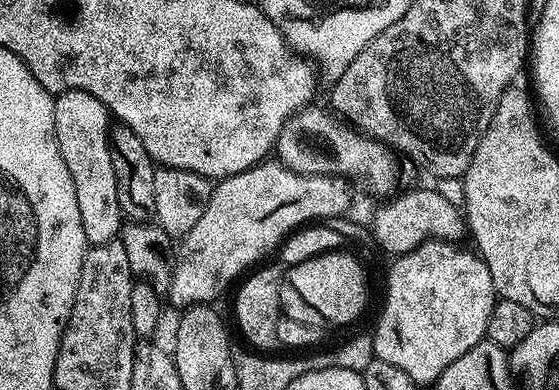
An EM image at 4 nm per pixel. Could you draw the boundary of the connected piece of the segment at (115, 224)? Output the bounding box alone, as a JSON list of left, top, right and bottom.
[54,88,124,245]

